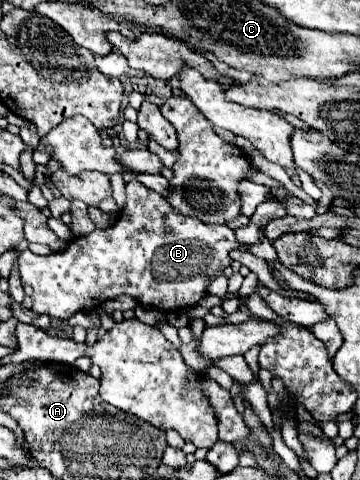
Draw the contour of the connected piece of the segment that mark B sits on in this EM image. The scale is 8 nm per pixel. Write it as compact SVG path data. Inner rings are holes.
M133 178L127 184L127 206L121 216L103 230L93 230L87 236L73 238L63 252L51 252L47 256L23 250L19 254L19 278L21 284L33 284L33 310L59 320L69 320L75 312L89 312L99 308L105 300L127 294L145 308L157 308L161 312L187 310L207 294L207 284L213 276L221 274L231 264L229 252L239 248L235 234L225 224L205 224L191 216L181 216L165 196L143 186Z

